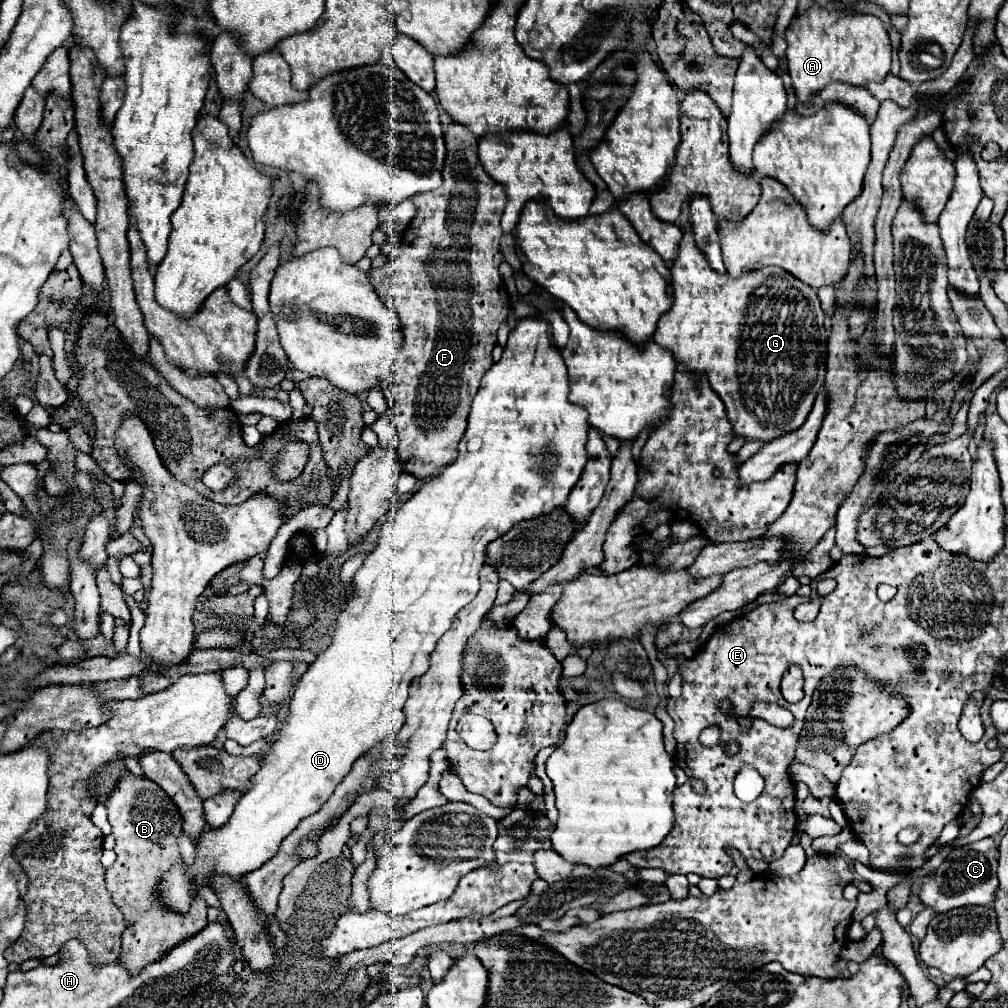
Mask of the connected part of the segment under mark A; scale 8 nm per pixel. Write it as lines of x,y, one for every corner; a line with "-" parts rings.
813,8
793,18
785,32
789,76
801,104
807,104
831,82
847,82
865,86
867,82
883,82
891,70
891,42
883,22
871,14
829,14
829,10

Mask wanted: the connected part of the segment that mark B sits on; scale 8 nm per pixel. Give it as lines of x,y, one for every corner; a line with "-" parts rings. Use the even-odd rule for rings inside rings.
127,772
111,798
107,800
109,822
115,836
117,860
105,870
105,884
125,916
125,930
121,934
119,962
131,976
137,976
145,966
159,962
171,948
193,938
207,926
207,904
195,896
189,914
171,914
155,896
155,882
161,870
167,870
173,862
181,860
177,848
177,836
181,834
181,814
167,794
149,778
137,778

